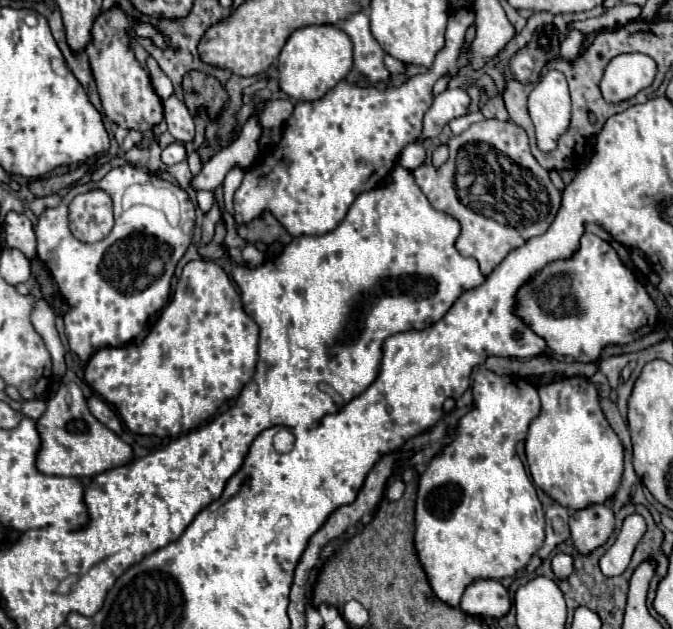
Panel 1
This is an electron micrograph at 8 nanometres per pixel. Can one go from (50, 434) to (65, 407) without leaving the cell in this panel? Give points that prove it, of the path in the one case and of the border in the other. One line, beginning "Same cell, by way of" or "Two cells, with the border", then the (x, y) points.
Same cell, by way of (51, 419)

